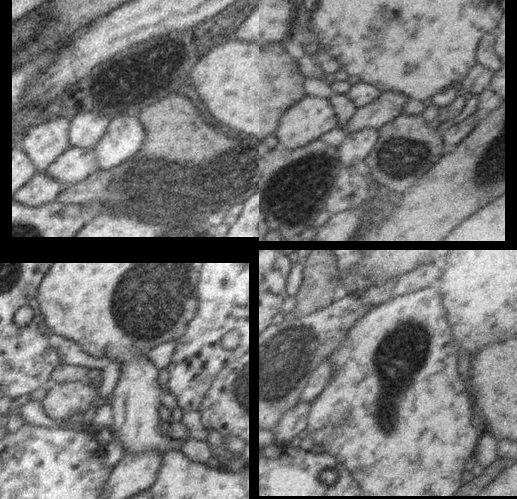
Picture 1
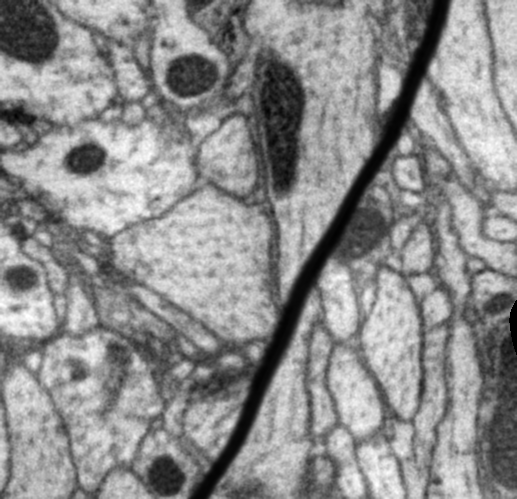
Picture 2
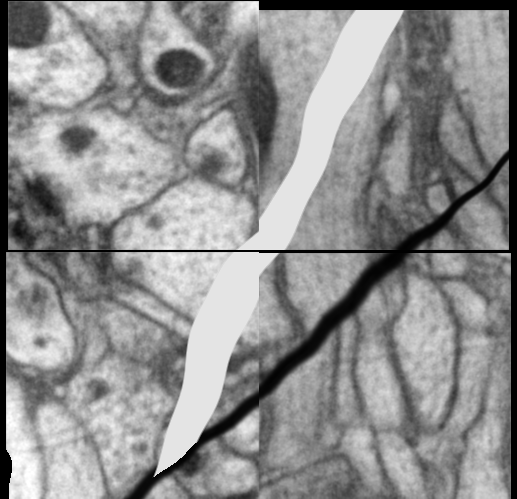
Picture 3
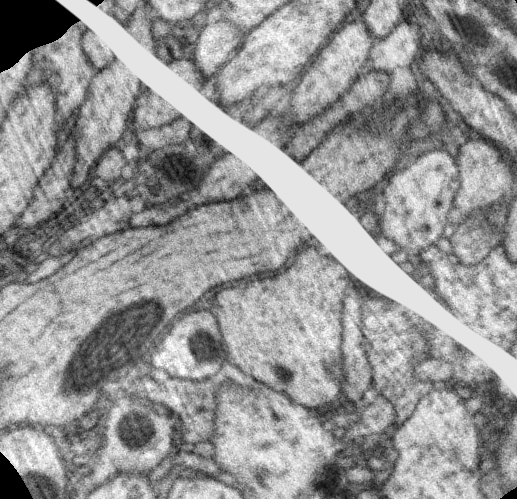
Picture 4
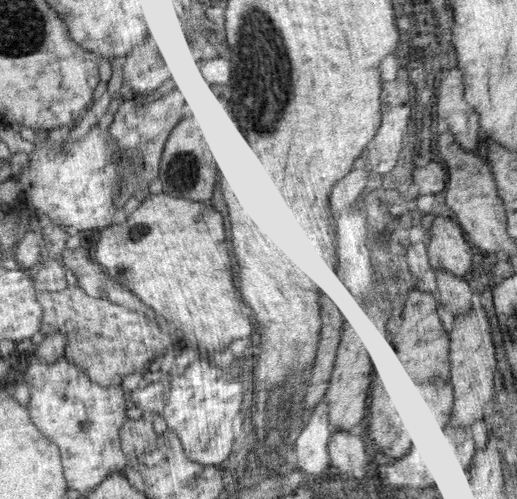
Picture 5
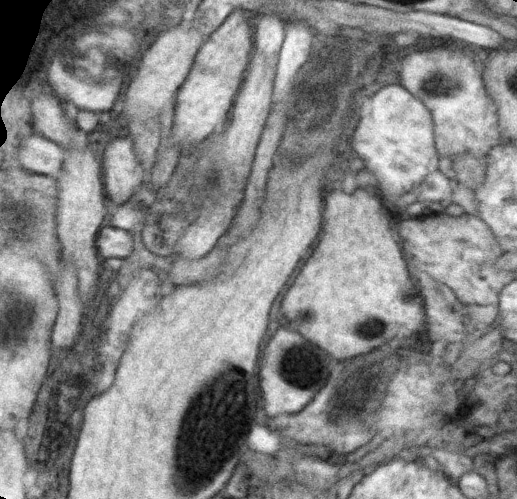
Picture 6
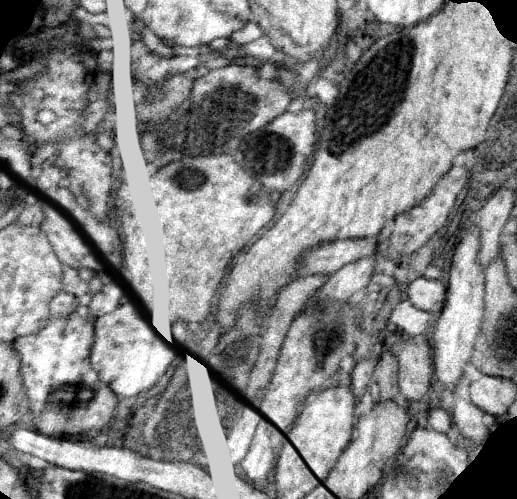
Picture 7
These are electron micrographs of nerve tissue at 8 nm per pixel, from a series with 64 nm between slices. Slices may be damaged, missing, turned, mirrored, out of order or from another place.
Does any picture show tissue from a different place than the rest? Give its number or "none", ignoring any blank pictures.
1

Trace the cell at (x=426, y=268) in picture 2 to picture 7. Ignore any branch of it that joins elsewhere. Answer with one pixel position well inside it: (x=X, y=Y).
(x=415, y=356)

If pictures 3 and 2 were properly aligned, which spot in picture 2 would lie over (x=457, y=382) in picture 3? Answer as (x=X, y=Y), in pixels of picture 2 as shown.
(x=423, y=375)

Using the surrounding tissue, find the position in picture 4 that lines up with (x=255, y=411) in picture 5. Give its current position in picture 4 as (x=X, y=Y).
(x=393, y=148)

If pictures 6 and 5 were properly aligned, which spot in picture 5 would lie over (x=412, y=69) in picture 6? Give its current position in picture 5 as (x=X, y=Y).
(x=215, y=483)

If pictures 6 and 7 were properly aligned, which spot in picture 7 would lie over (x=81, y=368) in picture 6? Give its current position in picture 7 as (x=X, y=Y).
(x=485, y=175)

